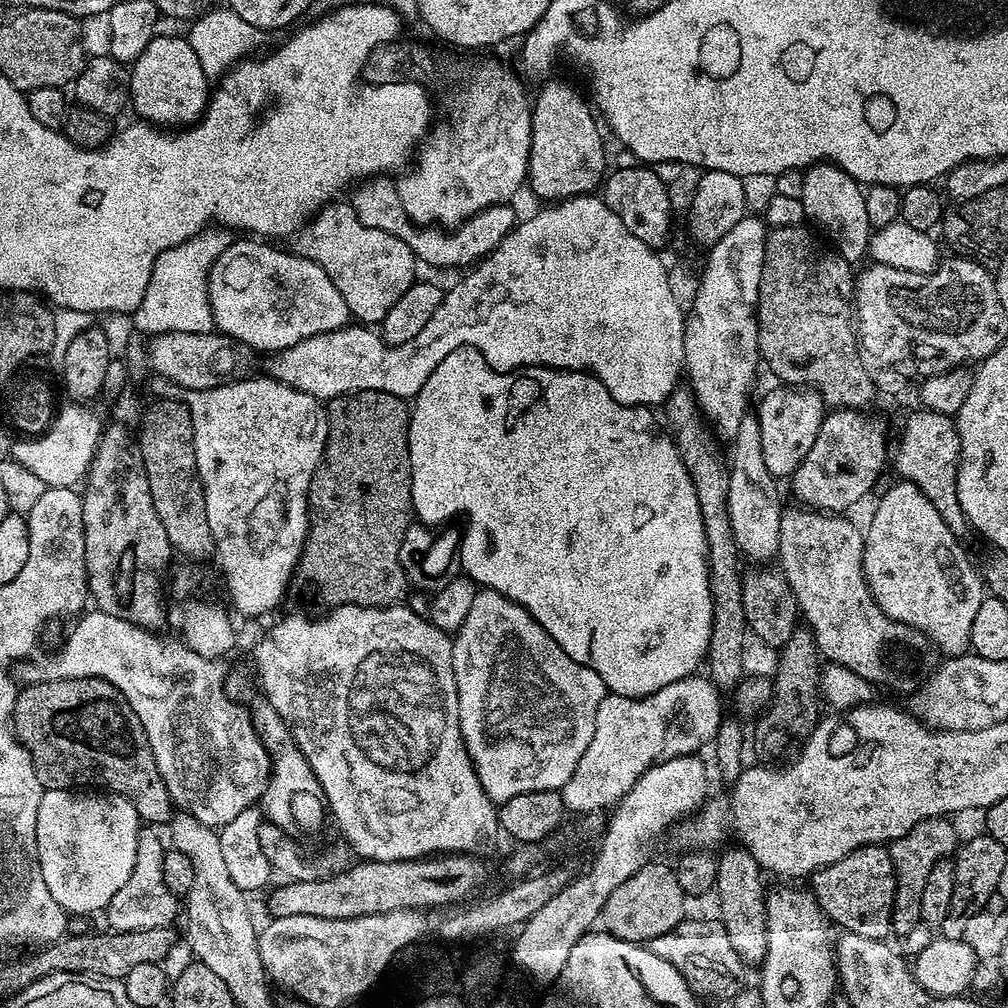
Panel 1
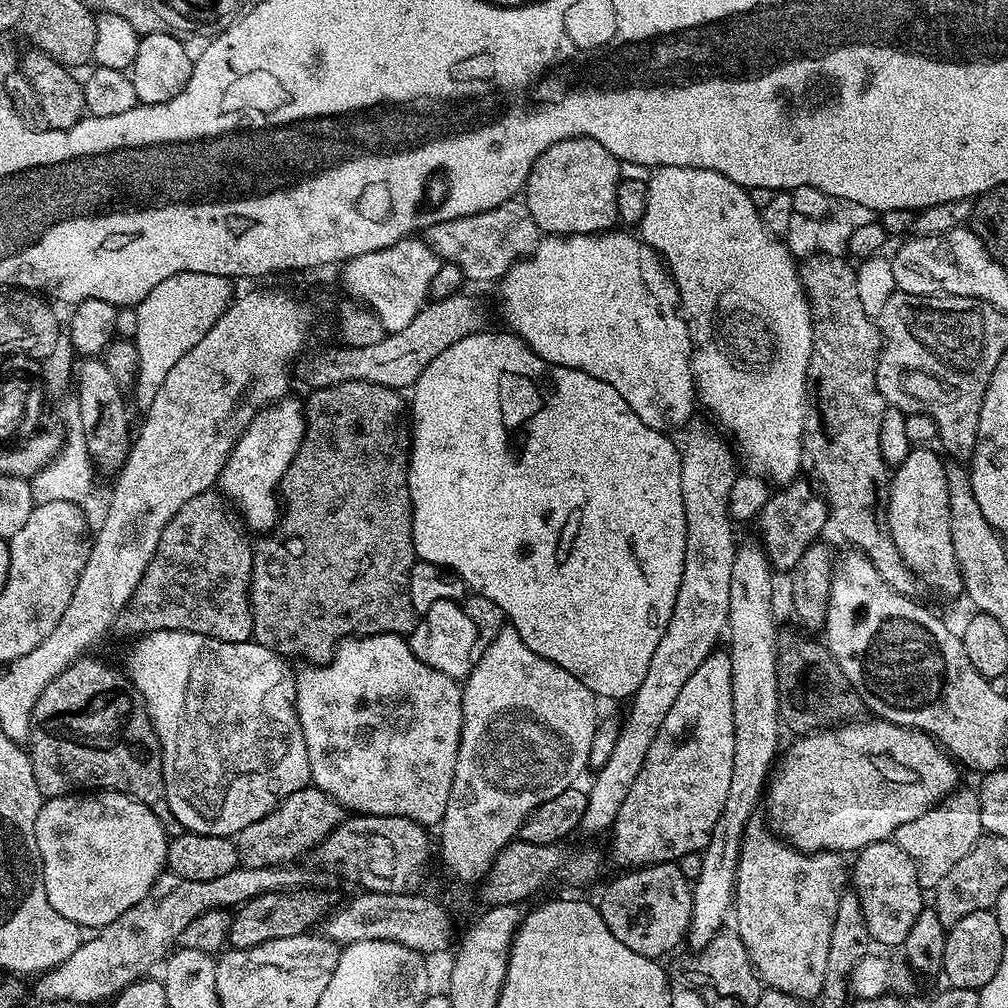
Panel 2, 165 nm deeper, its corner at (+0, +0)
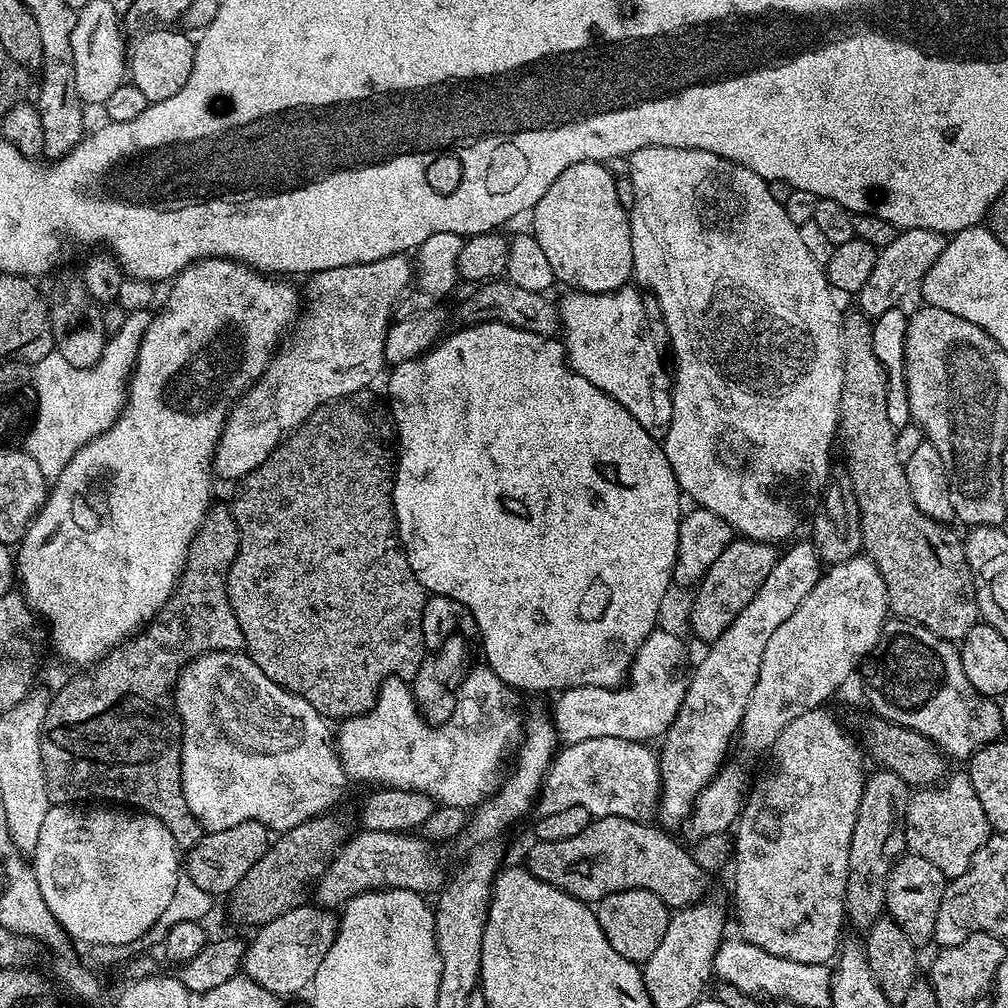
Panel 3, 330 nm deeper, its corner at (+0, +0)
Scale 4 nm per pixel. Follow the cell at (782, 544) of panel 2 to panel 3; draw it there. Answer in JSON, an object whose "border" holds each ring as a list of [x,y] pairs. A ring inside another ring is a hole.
{"border":[[[743,538],[733,539],[726,550],[710,566],[707,574],[701,578],[698,587],[695,589],[696,597],[692,600],[692,609],[688,612],[688,624],[692,632],[703,642],[711,642],[721,636],[746,610],[746,606],[758,594],[762,582],[766,582],[766,574],[776,564],[778,548],[776,544],[764,544],[760,540],[745,540]]]}

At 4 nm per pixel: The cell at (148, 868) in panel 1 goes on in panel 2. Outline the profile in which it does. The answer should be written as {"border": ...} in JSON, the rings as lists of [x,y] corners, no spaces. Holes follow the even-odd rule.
{"border":[[[237,866],[234,870],[230,870],[230,874],[222,874],[222,878],[214,878],[207,886],[202,882],[190,882],[186,878],[178,878],[173,872],[165,871],[156,879],[156,885],[148,891],[146,898],[142,898],[142,902],[138,902],[133,908],[126,910],[126,914],[114,918],[114,922],[110,922],[105,928],[89,935],[92,937],[89,940],[87,937],[81,942],[78,950],[74,950],[74,954],[70,958],[66,958],[66,962],[62,962],[57,968],[45,971],[37,979],[41,979],[36,984],[37,998],[40,1000],[69,1000],[72,1004],[86,1004],[90,1000],[104,1000],[107,996],[107,1000],[115,998],[131,983],[145,974],[151,973],[153,971],[151,968],[156,963],[157,967],[167,957],[173,944],[182,934],[182,930],[186,930],[186,926],[190,926],[190,922],[194,922],[194,918],[198,918],[198,914],[209,912],[212,908],[228,910],[233,906],[245,904],[247,900],[258,894],[295,890],[307,885],[309,883],[307,870],[296,867],[245,868]]]}

